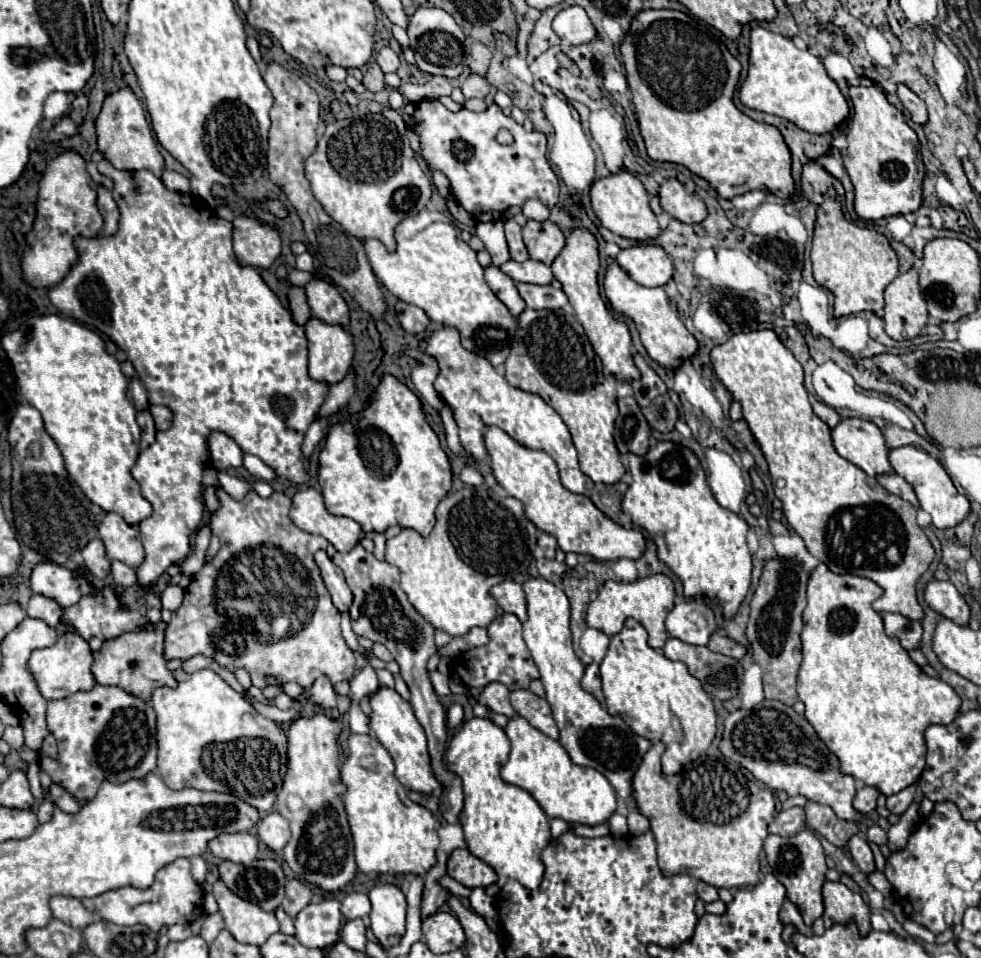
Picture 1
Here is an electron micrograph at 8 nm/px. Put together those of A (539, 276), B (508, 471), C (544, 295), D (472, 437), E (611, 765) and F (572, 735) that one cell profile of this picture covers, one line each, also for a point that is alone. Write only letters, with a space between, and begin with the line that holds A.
A
B
C
D
E F

